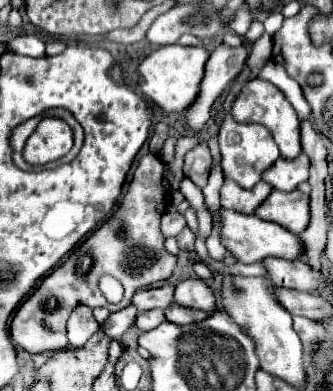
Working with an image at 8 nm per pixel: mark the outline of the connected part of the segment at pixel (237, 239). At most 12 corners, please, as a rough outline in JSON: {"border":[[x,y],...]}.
{"border":[[221,166],[203,188],[221,244],[243,264],[301,258],[295,234],[219,204]]}

